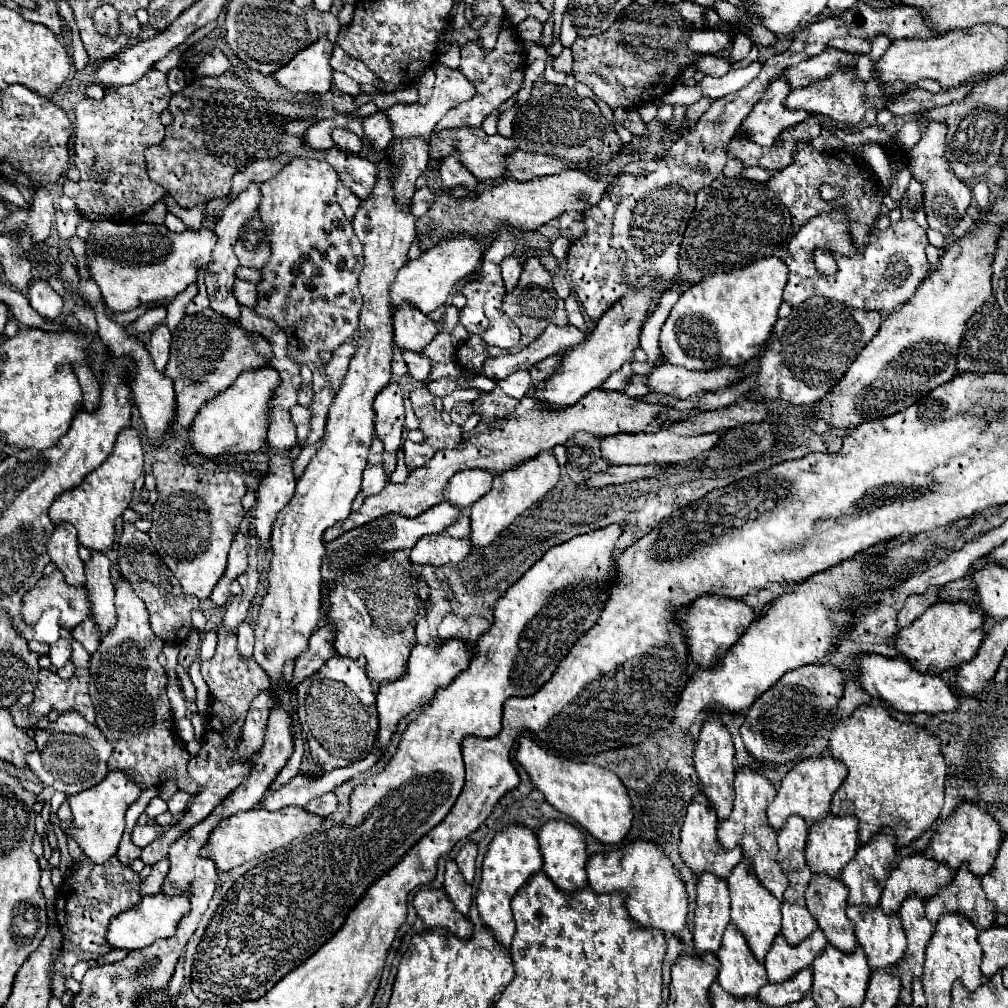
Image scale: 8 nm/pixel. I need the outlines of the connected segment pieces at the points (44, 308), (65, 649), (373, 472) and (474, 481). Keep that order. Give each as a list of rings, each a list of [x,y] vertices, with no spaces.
[[[35,280],[29,286],[29,304],[49,320],[55,320],[63,310],[63,298],[47,284],[47,280]]]
[[[59,638],[55,644],[51,644],[49,658],[51,658],[53,666],[63,668],[69,662],[69,658],[71,658],[71,642],[65,640],[65,638]]]
[[[367,464],[365,472],[363,472],[361,490],[367,496],[373,496],[373,494],[379,494],[385,488],[385,484],[387,484],[387,474],[385,474],[383,464]]]
[[[461,470],[447,484],[447,498],[453,506],[465,508],[491,490],[493,474],[487,470]]]

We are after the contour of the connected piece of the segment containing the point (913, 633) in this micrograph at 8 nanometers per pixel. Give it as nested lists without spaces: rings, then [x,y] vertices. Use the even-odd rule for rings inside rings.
[[[943,602],[929,606],[911,626],[895,634],[895,650],[923,674],[941,674],[969,662],[983,640],[983,616],[967,602]]]

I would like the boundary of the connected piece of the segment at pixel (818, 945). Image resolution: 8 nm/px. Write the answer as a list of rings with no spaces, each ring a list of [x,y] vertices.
[[[815,930],[807,940],[791,948],[785,938],[779,934],[771,946],[771,950],[765,956],[765,968],[769,974],[769,982],[781,984],[789,978],[793,978],[803,968],[811,966],[811,962],[823,954],[827,946],[827,938],[821,930]]]

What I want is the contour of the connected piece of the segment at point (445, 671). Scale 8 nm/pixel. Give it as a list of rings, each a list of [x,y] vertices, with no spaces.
[[[431,640],[427,646],[415,644],[407,662],[407,674],[399,678],[397,682],[383,682],[377,692],[377,712],[379,712],[379,734],[377,734],[377,746],[385,750],[391,742],[391,736],[397,730],[397,724],[403,716],[407,716],[411,710],[419,710],[421,706],[429,704],[439,688],[445,688],[453,682],[453,678],[467,668],[471,658],[471,646],[463,640],[447,640],[447,642],[435,642]]]

